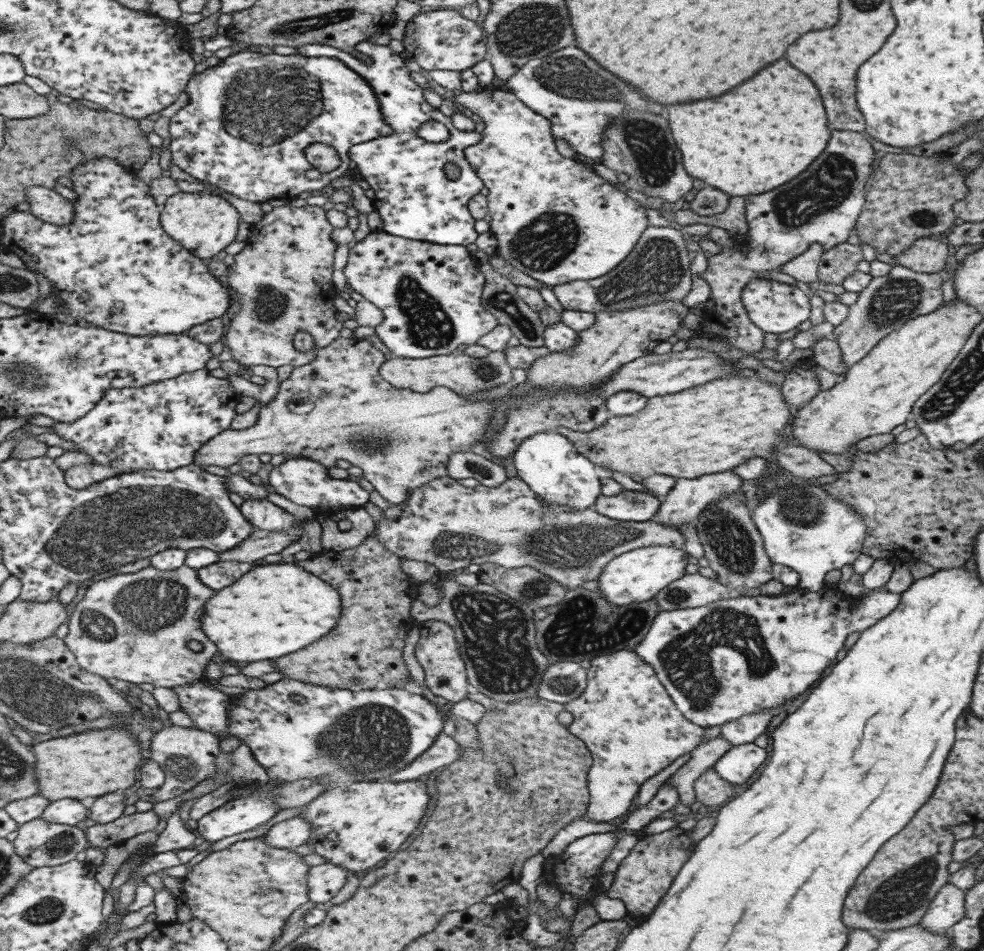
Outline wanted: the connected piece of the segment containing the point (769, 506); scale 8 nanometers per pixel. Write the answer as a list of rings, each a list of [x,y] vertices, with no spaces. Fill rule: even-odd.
[[[815,482],[773,489],[759,500],[751,518],[771,564],[796,572],[800,590],[815,592],[821,588],[827,572],[852,565],[860,556],[865,538],[866,526],[861,516]]]

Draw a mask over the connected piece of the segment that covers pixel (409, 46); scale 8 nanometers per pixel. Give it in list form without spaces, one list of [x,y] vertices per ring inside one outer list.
[[[432,9],[417,13],[406,22],[402,34],[402,45],[417,65],[427,71],[451,70],[461,72],[481,60],[487,58],[487,47],[483,38],[483,30],[475,20],[467,20],[456,9]]]

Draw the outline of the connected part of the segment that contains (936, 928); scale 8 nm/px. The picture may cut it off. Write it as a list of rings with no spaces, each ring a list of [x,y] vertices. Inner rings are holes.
[[[947,881],[931,899],[920,919],[930,933],[947,933],[950,926],[964,917],[964,891]]]

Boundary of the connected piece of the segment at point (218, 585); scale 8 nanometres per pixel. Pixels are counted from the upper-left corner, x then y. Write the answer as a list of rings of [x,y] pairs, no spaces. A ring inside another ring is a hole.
[[[220,561],[198,571],[199,579],[213,590],[223,590],[235,584],[243,574],[247,574],[256,564],[237,561]]]

